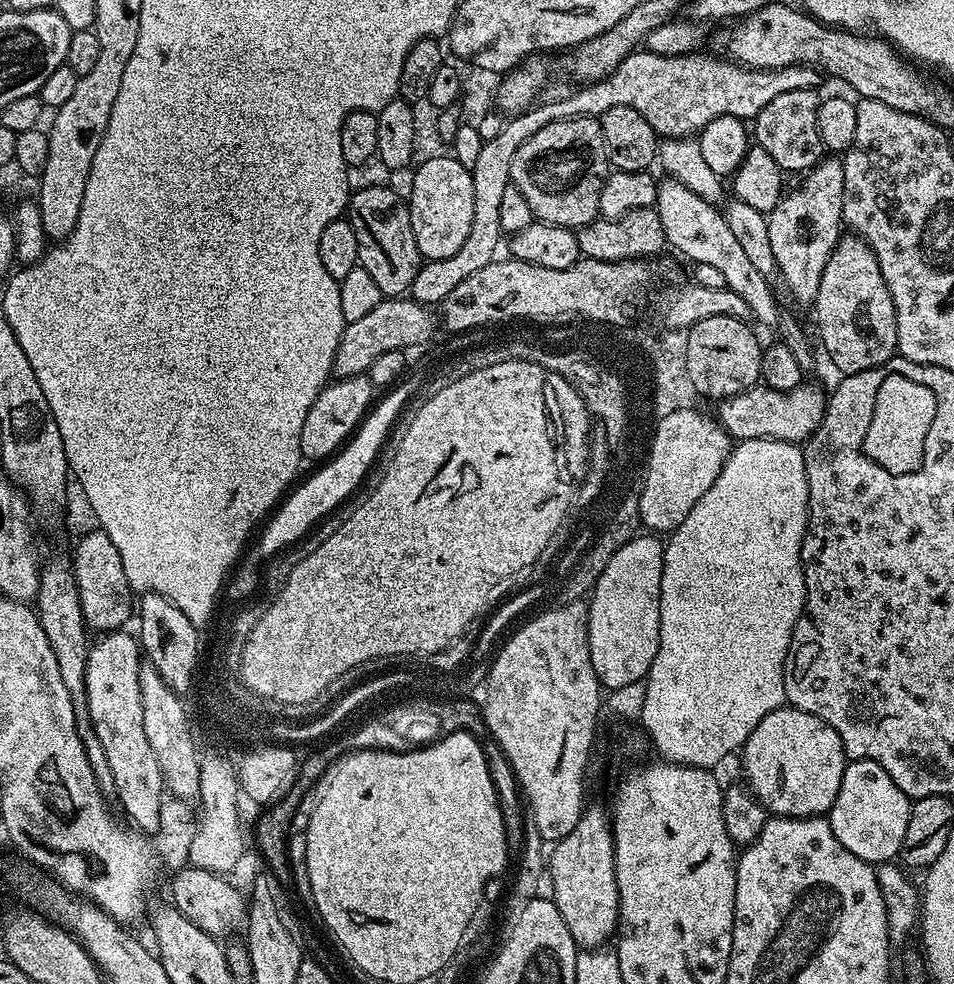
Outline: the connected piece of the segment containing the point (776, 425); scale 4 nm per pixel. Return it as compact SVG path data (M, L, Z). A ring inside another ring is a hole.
M802 382L788 392L779 392L773 388L757 386L748 388L742 394L719 401L718 419L720 425L728 431L733 441L741 440L785 440L791 444L800 444L816 431L824 417L826 392L816 384Z

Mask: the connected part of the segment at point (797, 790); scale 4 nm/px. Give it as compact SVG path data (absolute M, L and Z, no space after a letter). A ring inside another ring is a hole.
M791 706L779 708L765 716L749 734L742 747L742 754L745 776L743 779L752 795L772 816L823 817L831 810L838 794L838 786L842 782L846 757L839 734L829 724L822 722L822 718L814 718L814 714L806 714Z

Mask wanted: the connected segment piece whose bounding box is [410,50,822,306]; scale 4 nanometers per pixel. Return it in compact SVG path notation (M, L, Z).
M637 50L631 52L625 60L606 78L593 80L585 83L577 92L569 94L565 100L560 100L557 104L537 103L528 109L505 119L504 125L495 134L494 138L483 141L478 159L472 167L472 181L474 182L474 222L470 226L470 238L462 242L462 247L450 258L441 260L429 260L421 263L418 274L414 278L410 289L411 299L425 306L440 306L450 294L450 290L457 288L470 274L482 270L492 260L497 259L499 248L502 248L502 240L505 235L502 230L501 199L510 182L510 162L514 162L514 154L518 154L518 146L526 142L526 138L534 138L542 126L546 126L552 120L563 120L565 116L594 116L599 118L606 114L606 110L611 110L613 106L631 106L638 110L646 122L660 138L692 138L704 129L714 118L723 116L733 116L739 120L751 121L764 106L769 105L778 94L789 93L790 90L812 90L819 89L821 73L809 64L795 64L794 66L782 66L781 68L745 68L742 64L737 64L727 58L721 58L715 54L700 56L704 54L689 54L687 56L659 56L653 52Z

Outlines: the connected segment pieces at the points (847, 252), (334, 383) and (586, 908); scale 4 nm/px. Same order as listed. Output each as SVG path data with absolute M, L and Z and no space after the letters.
M841 235L836 249L830 254L830 262L826 262L826 270L822 270L822 282L818 286L814 311L816 311L816 328L820 331L821 342L824 343L824 352L832 359L833 366L840 371L840 374L877 368L897 355L898 326L894 314L894 302L882 278L874 250L861 236Z
M367 375L341 376L325 384L318 398L314 398L314 406L310 406L306 422L302 422L301 457L305 461L327 461L360 427L373 400L374 389Z
M585 807L578 826L566 834L566 838L555 841L553 850L546 860L546 876L552 879L550 898L562 914L574 942L581 949L596 950L608 939L615 937L620 922L620 899L616 881L616 859L612 826L607 811Z

